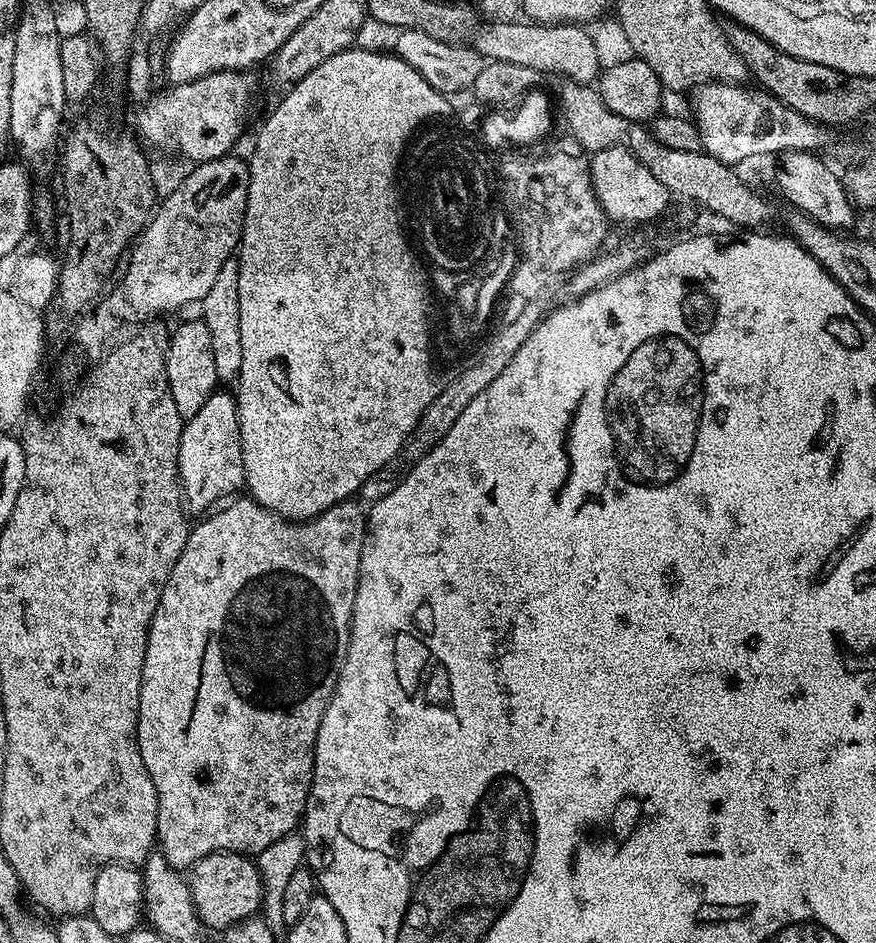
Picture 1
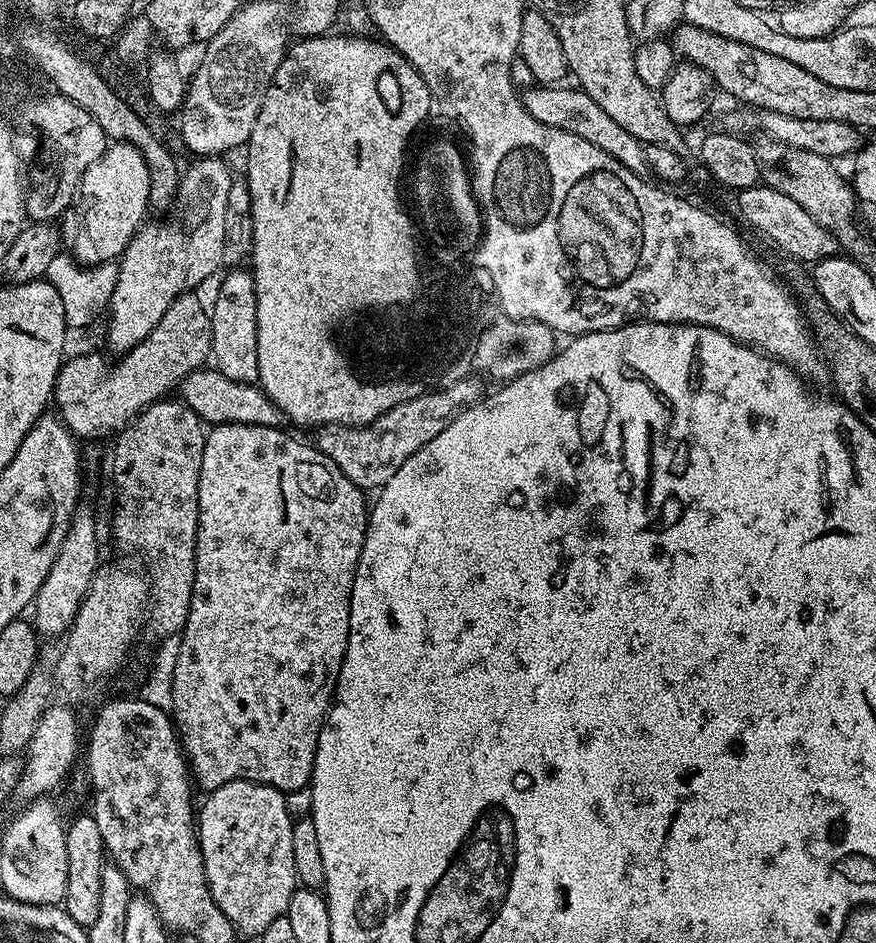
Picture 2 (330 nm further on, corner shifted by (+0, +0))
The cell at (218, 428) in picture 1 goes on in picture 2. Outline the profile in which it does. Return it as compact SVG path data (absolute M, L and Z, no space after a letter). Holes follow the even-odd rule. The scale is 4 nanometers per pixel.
M236 266L219 277L216 297L210 300L212 318L211 363L226 378L243 384L256 384L258 374L258 298L254 290L254 278L244 266Z

